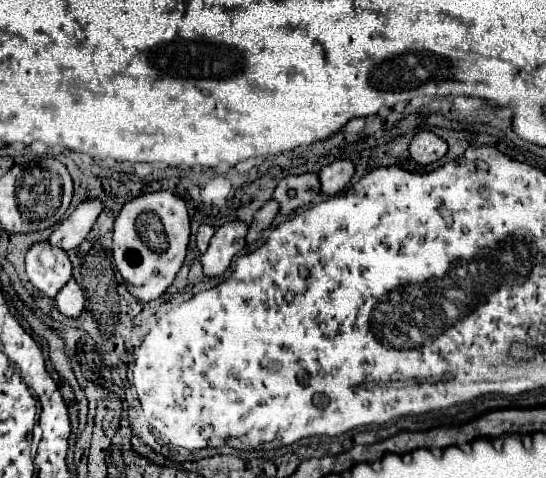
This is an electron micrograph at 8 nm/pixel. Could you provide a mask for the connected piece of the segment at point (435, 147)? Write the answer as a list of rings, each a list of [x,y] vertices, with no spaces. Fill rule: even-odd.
[[[420,131],[416,133],[416,137],[410,143],[410,155],[416,163],[434,163],[438,159],[442,159],[448,151],[448,145],[444,139],[440,139],[438,135],[430,133],[430,131]]]

